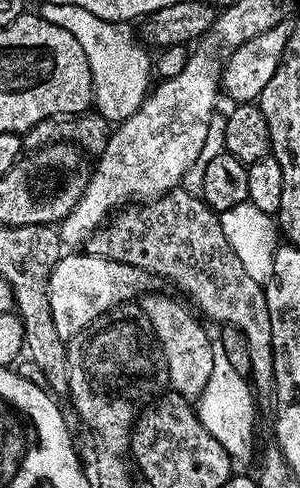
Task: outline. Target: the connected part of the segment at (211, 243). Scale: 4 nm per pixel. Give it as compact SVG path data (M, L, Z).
M177 189L143 205L125 206L111 216L107 225L101 226L88 236L86 251L90 255L101 255L119 263L134 265L151 276L162 275L170 279L196 301L195 306L202 315L204 313L205 320L213 319L216 325L237 327L246 337L246 346L250 348L251 386L255 388L258 395L260 390L261 400L273 398L276 385L274 349L270 329L270 309L264 296L264 287L258 281L254 281L250 273L246 273L246 265L238 261L238 253L234 253L230 241L226 241L226 233L222 233L219 214L205 205L203 198L183 189Z

